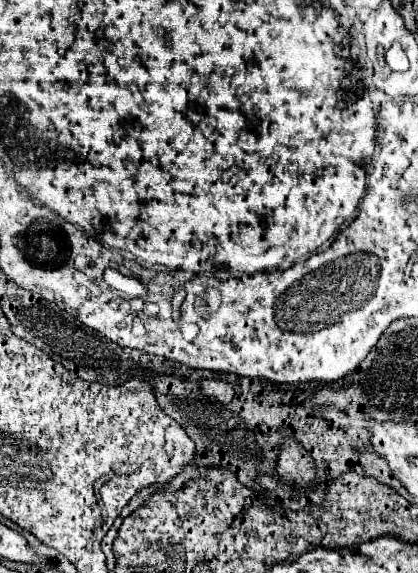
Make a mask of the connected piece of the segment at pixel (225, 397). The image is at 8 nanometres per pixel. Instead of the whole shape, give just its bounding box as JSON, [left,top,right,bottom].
[200,378,234,404]

